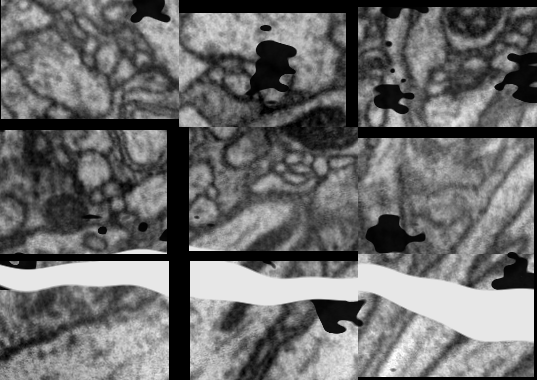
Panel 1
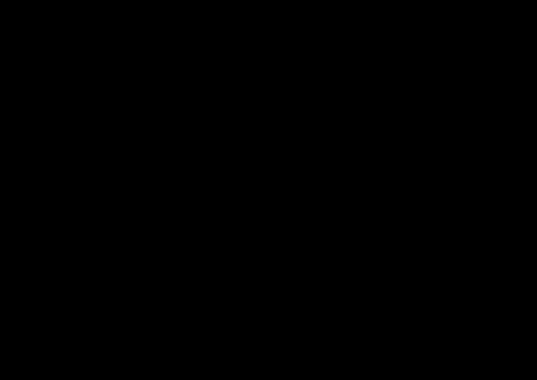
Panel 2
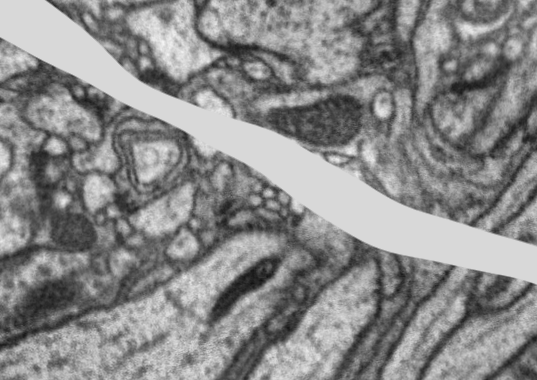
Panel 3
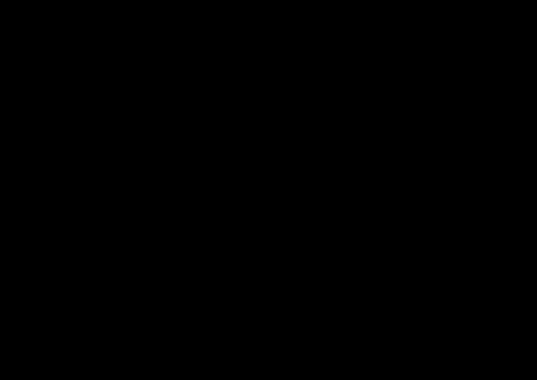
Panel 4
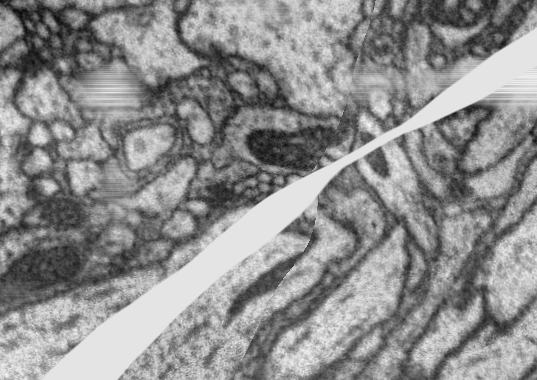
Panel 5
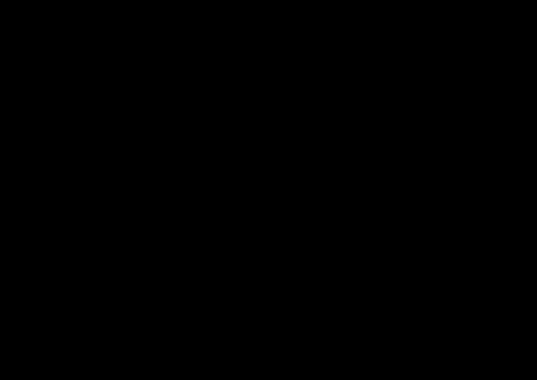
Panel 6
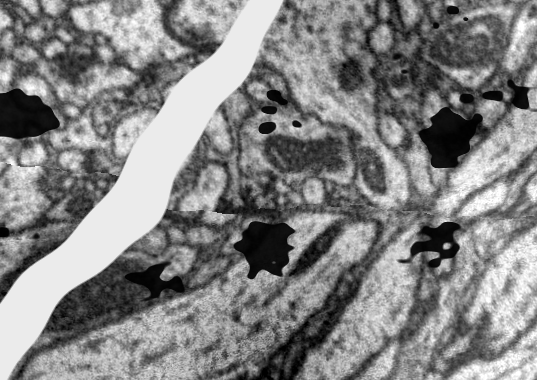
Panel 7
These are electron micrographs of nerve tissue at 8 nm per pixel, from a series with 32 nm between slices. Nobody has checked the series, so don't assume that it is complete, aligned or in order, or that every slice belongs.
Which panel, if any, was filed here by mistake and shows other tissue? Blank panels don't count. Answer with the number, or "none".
none

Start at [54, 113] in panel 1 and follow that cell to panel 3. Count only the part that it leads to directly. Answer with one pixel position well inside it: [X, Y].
[55, 148]

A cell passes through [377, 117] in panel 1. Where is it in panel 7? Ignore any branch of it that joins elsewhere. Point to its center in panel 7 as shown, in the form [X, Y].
[391, 129]

